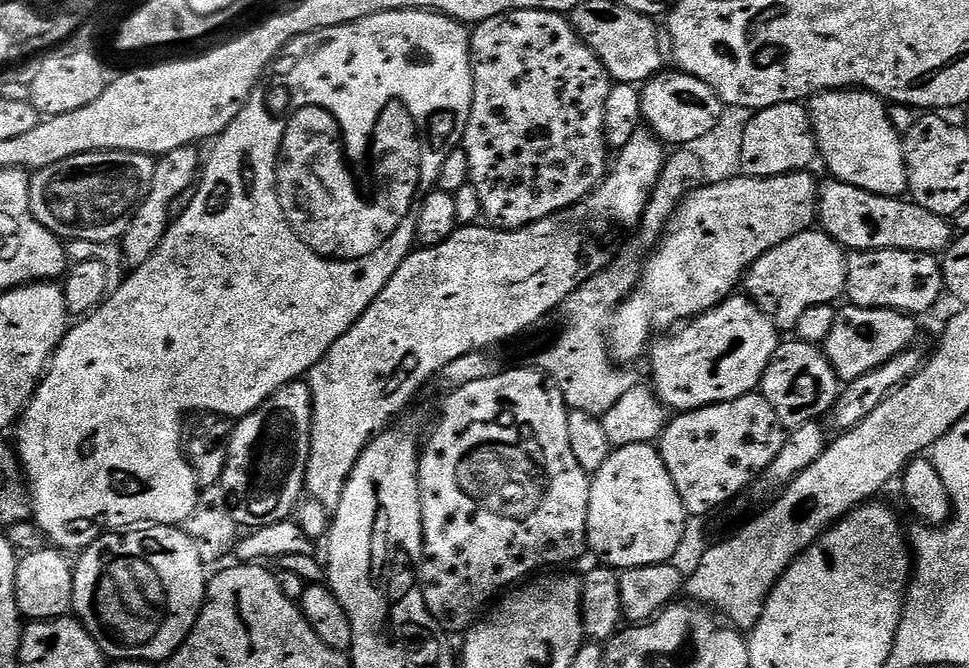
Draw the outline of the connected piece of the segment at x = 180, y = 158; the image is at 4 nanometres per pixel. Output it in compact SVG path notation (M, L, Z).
M187 144L178 150L170 150L164 156L156 160L156 169L154 170L154 182L150 182L150 194L146 194L146 198L142 202L142 206L136 212L136 217L132 220L132 225L126 229L122 237L122 245L124 244L124 256L129 260L129 265L135 266L146 262L146 258L150 258L162 242L162 238L168 233L170 223L170 202L174 202L174 198L178 198L178 194L182 194L182 190L193 187L197 183L198 177L202 172L202 156L200 160L199 147Z

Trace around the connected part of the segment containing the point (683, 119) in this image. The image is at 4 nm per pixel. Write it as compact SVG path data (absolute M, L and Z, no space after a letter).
M665 70L652 77L640 88L640 101L643 123L668 146L687 146L696 138L710 134L718 126L726 107L706 82L679 70Z

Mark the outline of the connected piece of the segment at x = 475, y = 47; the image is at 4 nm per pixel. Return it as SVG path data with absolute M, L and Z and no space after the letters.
M538 10L504 12L500 16L475 25L470 35L472 37L472 113L462 141L466 158L470 158L468 179L474 186L474 190L478 190L478 198L482 198L483 219L491 227L512 232L515 228L527 228L535 220L572 208L592 189L604 183L604 178L610 171L610 149L604 137L604 119L606 98L610 94L613 81L602 66L602 62L594 54L594 50L590 50L590 46L584 44L584 39L573 30L571 23L559 12Z

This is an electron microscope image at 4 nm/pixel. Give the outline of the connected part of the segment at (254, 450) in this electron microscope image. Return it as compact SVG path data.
M307 383L287 384L278 389L261 408L243 417L233 427L228 461L219 486L224 488L231 505L231 513L244 530L265 528L274 522L289 519L305 495L304 475L308 469L310 438L312 437L312 389Z

